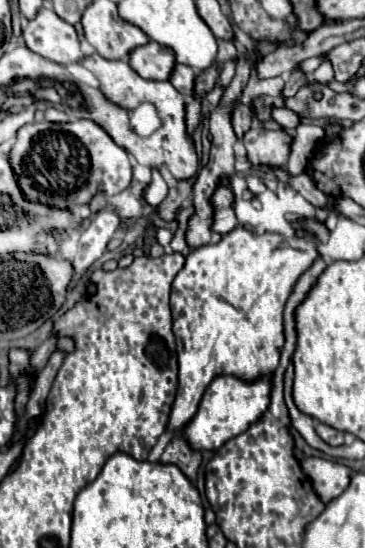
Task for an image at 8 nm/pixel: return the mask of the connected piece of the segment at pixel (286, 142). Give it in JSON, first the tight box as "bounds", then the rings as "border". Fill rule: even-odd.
{"bounds":[240,128,292,166],"border":[[[250,128],[240,142],[254,166],[286,166],[292,138],[284,130]]]}

